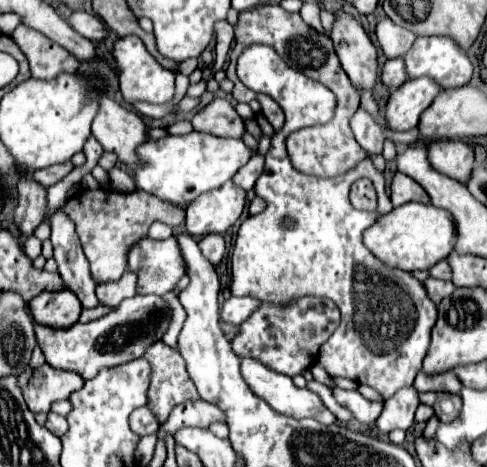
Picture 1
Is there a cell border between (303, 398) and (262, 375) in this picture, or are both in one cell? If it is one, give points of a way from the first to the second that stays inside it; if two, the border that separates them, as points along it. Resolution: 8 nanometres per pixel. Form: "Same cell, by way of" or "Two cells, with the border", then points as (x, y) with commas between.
Same cell, by way of (282, 385)

